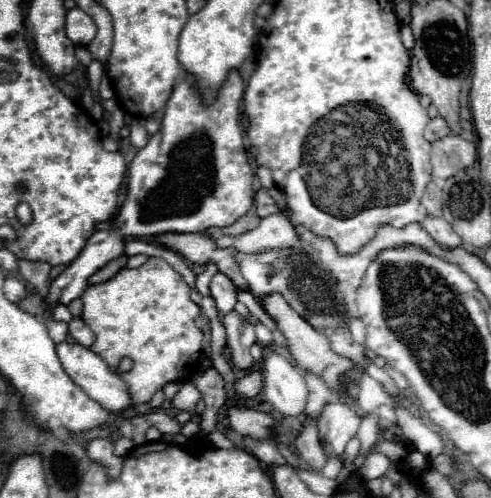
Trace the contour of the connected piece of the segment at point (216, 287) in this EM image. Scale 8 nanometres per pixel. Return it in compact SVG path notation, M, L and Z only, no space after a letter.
M215 273L213 281L211 281L211 295L217 303L219 313L227 315L235 309L237 303L237 291L233 287L233 283L229 281L229 277L225 277L223 273Z

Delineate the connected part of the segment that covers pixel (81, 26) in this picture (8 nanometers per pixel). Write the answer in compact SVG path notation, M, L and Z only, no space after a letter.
M75 7L67 13L65 29L67 29L67 37L75 45L83 45L83 47L87 47L93 41L95 33L97 33L95 21L87 13L83 13L79 7Z

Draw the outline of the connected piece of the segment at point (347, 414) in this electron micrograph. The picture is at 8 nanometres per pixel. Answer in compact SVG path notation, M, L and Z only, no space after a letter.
M333 401L331 405L327 405L327 409L323 409L323 413L317 421L319 439L321 439L323 451L327 455L327 463L321 469L323 475L335 473L337 476L339 467L341 467L341 457L345 453L345 445L349 443L349 439L355 437L359 423L361 423L361 417L347 403Z

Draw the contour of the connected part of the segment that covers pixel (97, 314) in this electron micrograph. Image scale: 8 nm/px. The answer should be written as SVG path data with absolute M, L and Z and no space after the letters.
M149 257L141 267L137 269L125 269L117 273L107 283L89 285L83 295L83 321L93 329L95 333L95 345L91 347L111 369L119 367L119 361L123 357L133 359L133 369L127 373L121 373L123 381L129 387L133 405L151 401L153 393L161 389L165 383L171 381L183 381L197 373L197 359L203 345L203 331L197 329L195 319L201 317L201 307L191 299L191 289L183 281L183 277L165 261L159 257Z

